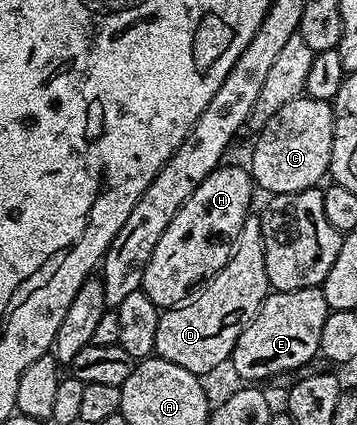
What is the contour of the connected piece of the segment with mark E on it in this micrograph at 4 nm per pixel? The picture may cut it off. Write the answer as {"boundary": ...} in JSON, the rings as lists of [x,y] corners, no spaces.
{"boundary":[[[323,287],[303,288],[289,292],[269,291],[258,314],[248,323],[246,330],[242,330],[230,357],[230,368],[233,368],[244,382],[260,382],[256,380],[268,379],[271,381],[284,372],[295,373],[303,369],[304,365],[311,364],[317,359],[322,342],[322,325],[326,323],[329,311]]]}

